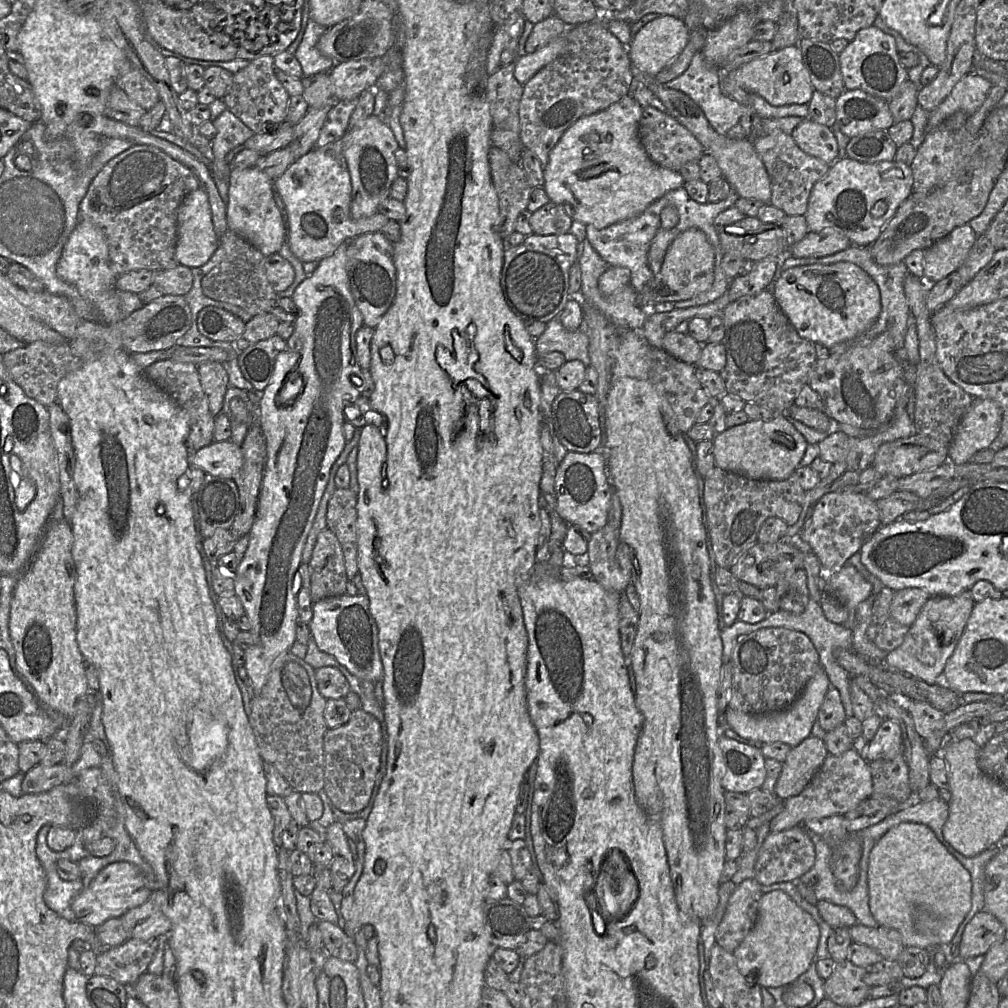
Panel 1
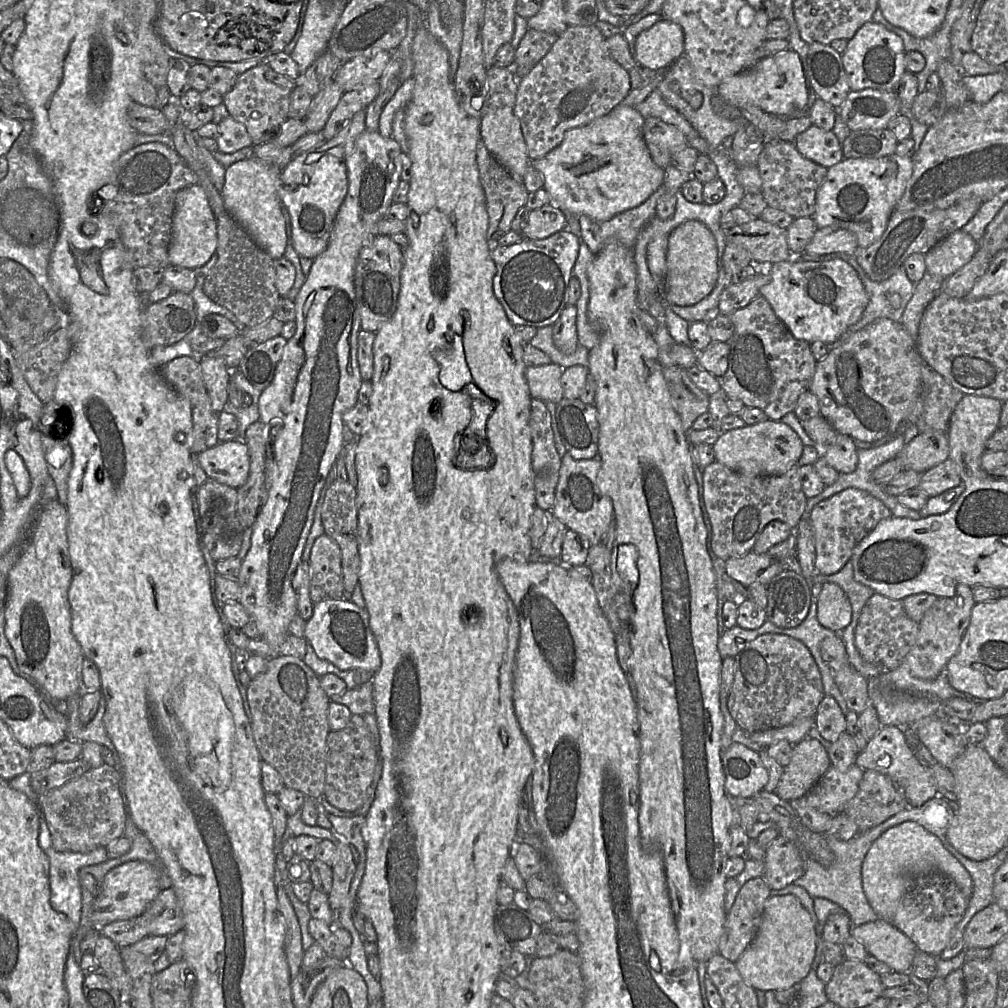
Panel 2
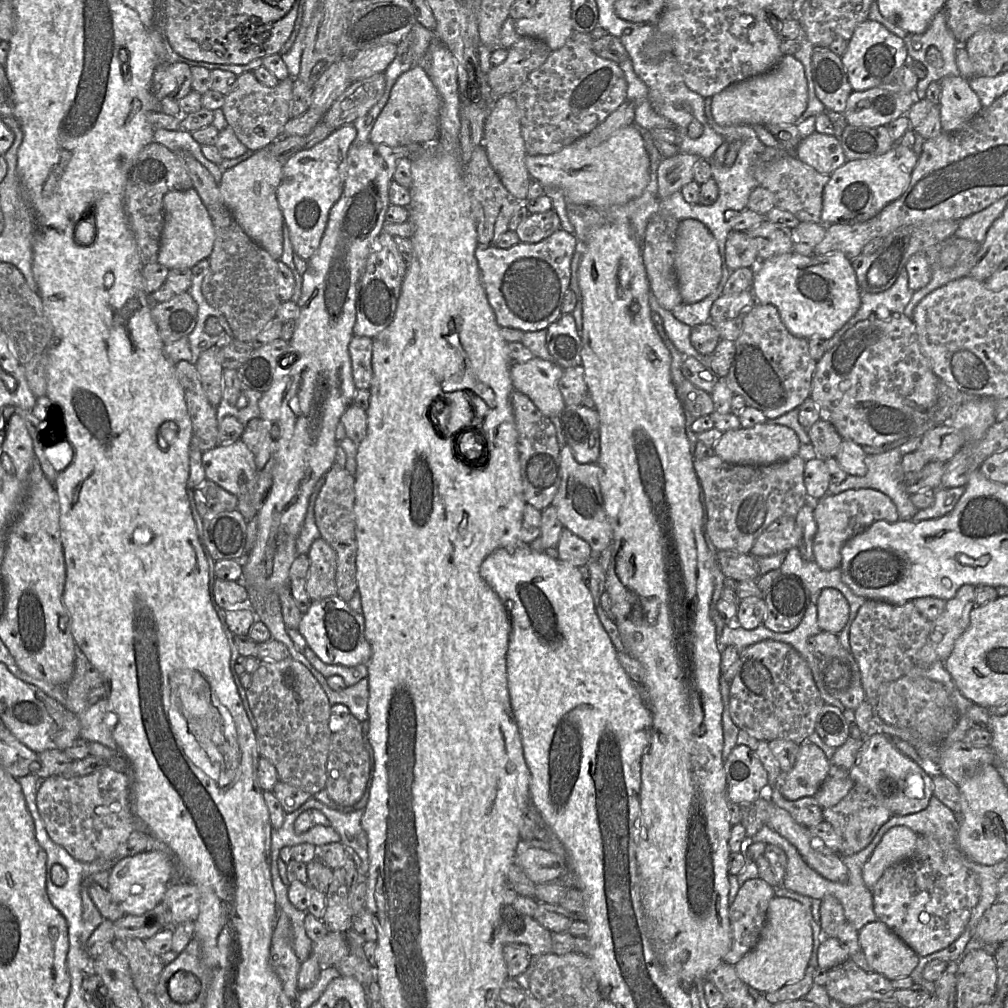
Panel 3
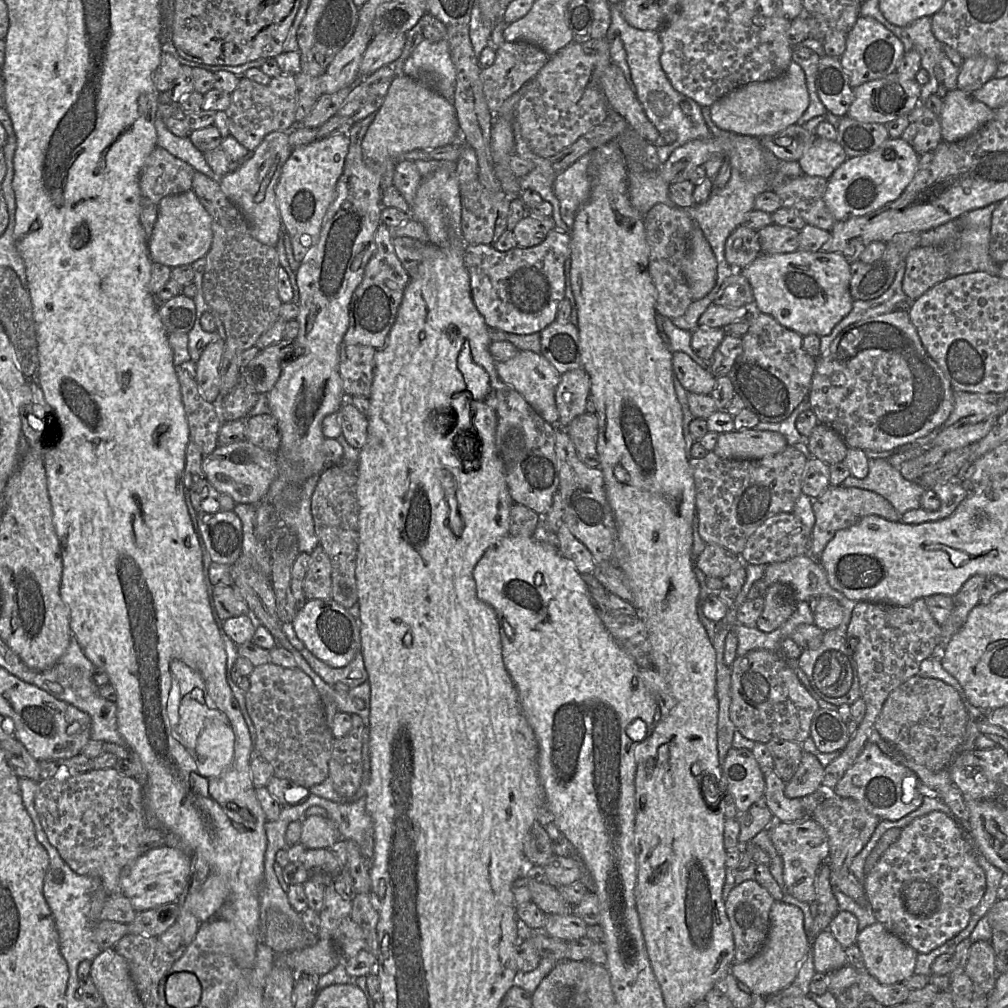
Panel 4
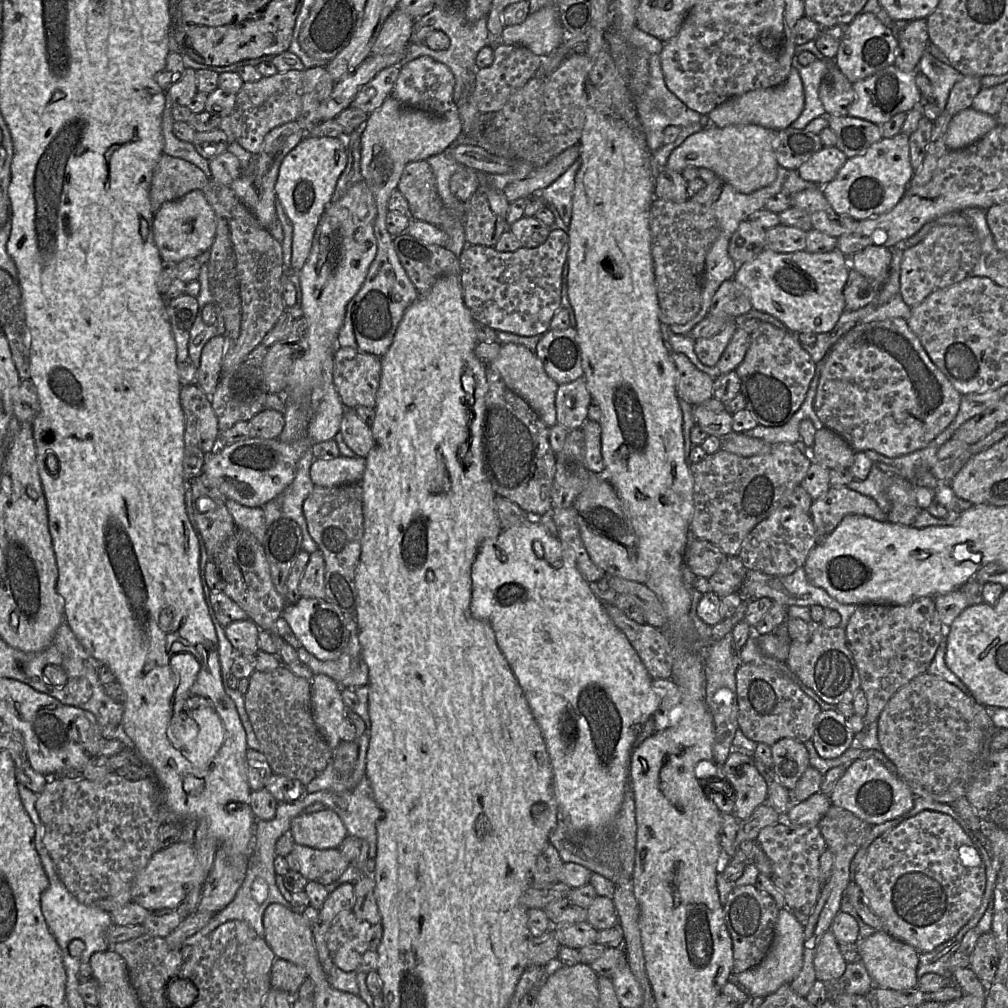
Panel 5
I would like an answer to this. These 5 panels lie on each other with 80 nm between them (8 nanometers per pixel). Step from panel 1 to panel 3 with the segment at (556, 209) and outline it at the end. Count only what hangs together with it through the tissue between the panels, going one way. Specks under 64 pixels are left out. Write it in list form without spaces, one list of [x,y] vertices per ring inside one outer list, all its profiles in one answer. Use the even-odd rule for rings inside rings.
[[[551,209],[547,212],[530,214],[516,229],[522,243],[538,243],[561,229],[557,213]]]

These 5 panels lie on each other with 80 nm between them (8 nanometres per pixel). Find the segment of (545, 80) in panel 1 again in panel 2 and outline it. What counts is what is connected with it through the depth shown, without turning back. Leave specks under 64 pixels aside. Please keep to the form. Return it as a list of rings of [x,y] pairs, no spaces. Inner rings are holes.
[[[596,25],[568,26],[552,48],[518,80],[514,113],[520,121],[530,162],[559,146],[568,130],[608,114],[631,89],[628,72],[614,61]]]

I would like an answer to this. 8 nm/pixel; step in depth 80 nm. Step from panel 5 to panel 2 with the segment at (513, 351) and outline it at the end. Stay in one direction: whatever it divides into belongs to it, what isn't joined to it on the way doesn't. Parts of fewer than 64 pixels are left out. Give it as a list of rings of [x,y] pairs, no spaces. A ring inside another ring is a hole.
[[[554,363],[527,367],[525,378],[531,397],[543,402],[559,403],[564,397],[560,384],[562,373],[563,369]]]

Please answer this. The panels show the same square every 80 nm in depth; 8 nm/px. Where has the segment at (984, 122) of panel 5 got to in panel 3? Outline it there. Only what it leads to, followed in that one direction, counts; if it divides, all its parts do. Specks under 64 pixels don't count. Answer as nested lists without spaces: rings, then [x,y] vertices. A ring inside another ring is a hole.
[[[947,76],[940,80],[940,118],[943,132],[955,132],[962,129],[983,108],[977,94],[972,90],[969,79],[962,76]]]

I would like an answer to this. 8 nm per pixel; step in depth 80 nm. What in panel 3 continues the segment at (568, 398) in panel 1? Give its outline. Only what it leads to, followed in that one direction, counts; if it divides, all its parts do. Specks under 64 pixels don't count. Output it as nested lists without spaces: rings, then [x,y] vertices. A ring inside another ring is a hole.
[[[583,405],[565,406],[558,417],[560,417],[565,444],[571,448],[575,460],[580,464],[597,463],[600,452],[600,429],[595,408],[590,409]]]

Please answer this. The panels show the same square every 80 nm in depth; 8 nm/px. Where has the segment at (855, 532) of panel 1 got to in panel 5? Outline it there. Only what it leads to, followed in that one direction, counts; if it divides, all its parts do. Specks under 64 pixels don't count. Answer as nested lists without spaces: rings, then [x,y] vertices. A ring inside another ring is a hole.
[[[830,486],[824,496],[812,502],[810,515],[815,527],[816,544],[832,533],[846,515],[864,515],[888,521],[888,512],[884,512],[873,498],[847,486]]]

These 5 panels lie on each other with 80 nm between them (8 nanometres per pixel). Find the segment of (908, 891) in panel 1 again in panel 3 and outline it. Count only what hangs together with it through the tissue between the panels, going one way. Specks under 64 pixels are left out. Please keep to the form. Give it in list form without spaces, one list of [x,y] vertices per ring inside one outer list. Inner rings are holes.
[[[907,826],[889,829],[862,868],[865,885],[872,890],[888,867],[911,859],[917,838],[918,834]]]

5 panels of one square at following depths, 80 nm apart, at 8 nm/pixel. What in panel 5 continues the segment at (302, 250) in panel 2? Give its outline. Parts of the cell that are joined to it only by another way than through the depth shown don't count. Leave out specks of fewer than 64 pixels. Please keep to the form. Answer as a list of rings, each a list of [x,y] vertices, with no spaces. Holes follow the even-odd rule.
[[[305,136],[280,165],[275,191],[293,225],[291,264],[296,272],[300,272],[309,256],[316,227],[346,164],[347,149],[340,137]]]

